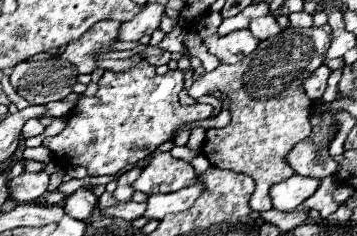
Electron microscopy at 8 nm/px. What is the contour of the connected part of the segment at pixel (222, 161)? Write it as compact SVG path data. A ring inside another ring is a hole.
M287 27L281 35L265 39L257 45L253 55L235 65L219 65L215 71L205 73L189 89L189 97L203 97L211 89L219 89L231 99L231 123L223 129L209 129L203 153L213 167L245 173L253 177L255 191L251 195L251 209L257 213L271 209L271 185L285 181L293 169L283 161L285 151L307 139L311 133L309 113L313 101L301 91L301 79L311 75L325 59L331 43L331 27L295 29Z

